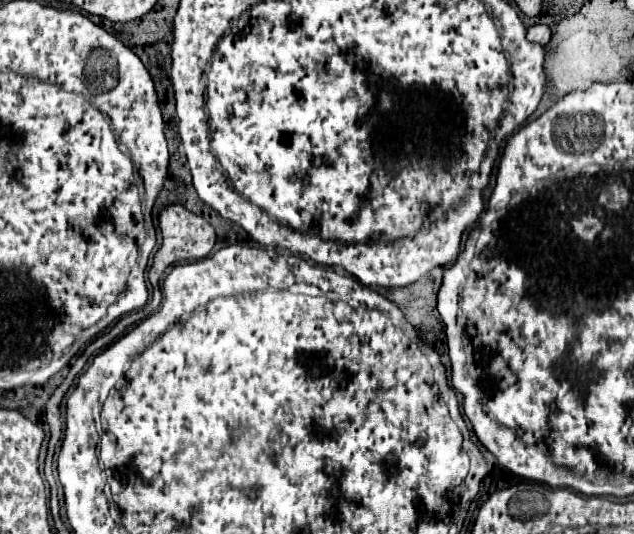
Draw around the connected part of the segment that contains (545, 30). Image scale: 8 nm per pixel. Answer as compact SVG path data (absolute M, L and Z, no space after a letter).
M533 25L533 27L529 27L527 37L529 37L529 41L535 41L539 45L547 45L551 39L551 29L547 25Z

